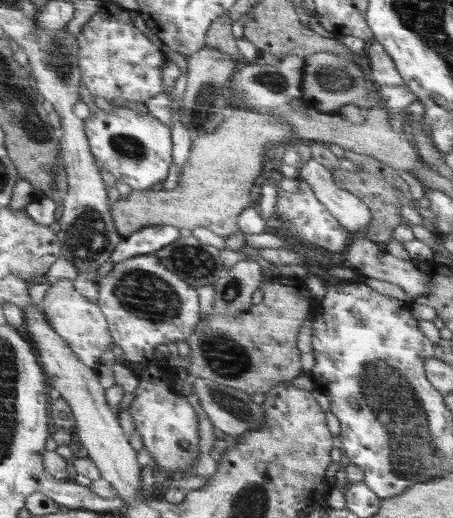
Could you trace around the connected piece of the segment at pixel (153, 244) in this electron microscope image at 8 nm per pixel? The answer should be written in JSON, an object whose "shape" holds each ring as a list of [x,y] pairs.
{"shape":[[[171,225],[145,227],[136,233],[122,237],[121,242],[113,249],[110,260],[117,264],[137,255],[156,254],[164,246],[179,240],[179,229]]]}

